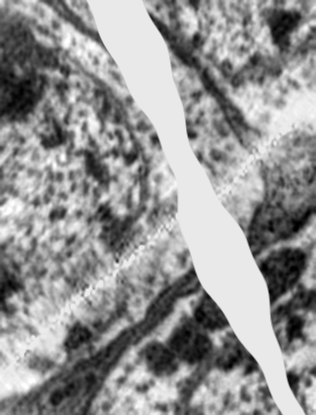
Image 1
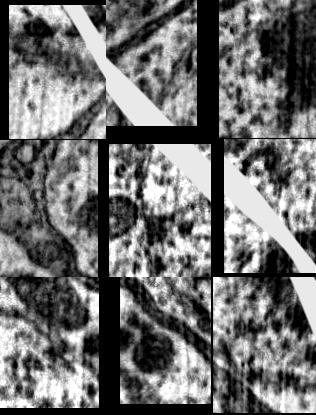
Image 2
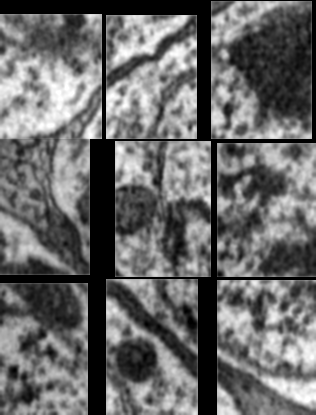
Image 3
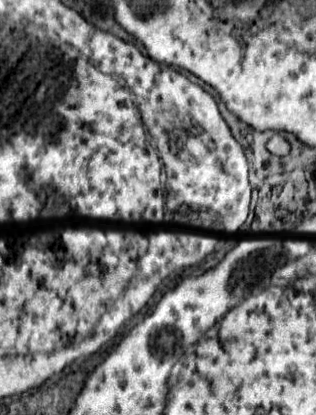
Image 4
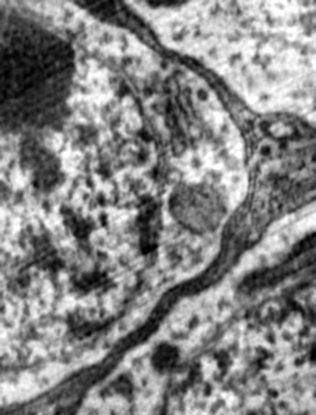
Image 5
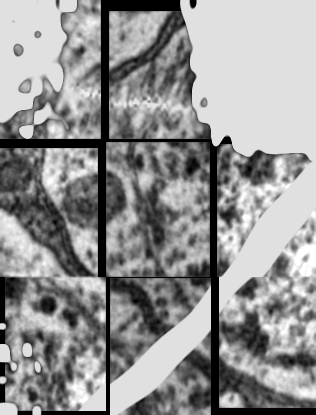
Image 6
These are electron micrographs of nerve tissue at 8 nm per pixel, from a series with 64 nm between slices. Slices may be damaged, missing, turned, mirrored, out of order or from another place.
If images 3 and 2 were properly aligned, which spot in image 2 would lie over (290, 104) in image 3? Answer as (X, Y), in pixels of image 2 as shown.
(315, 94)

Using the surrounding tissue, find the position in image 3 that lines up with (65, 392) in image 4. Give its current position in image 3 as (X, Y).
(256, 406)

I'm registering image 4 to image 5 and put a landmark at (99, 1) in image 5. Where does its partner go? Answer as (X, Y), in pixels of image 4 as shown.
(99, 14)

